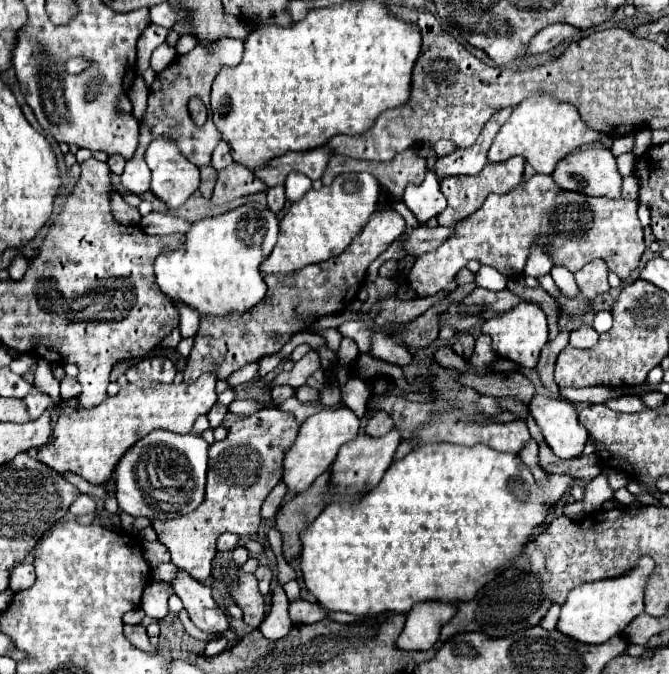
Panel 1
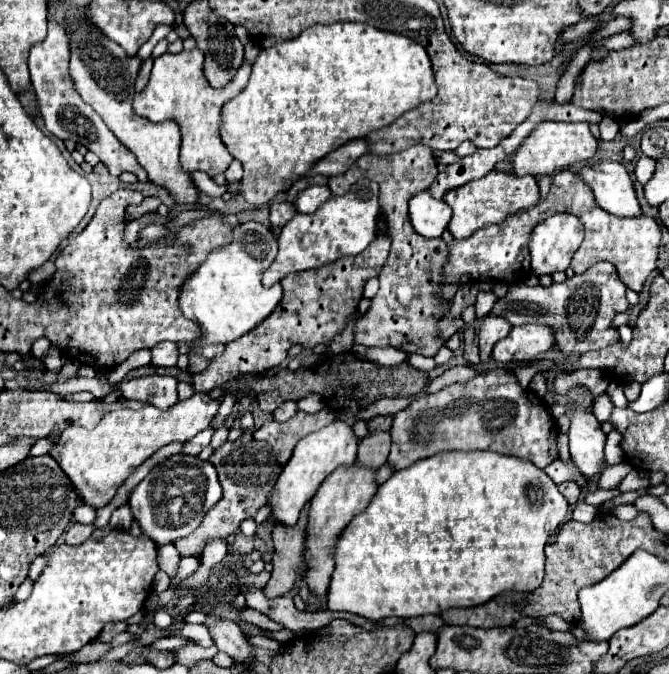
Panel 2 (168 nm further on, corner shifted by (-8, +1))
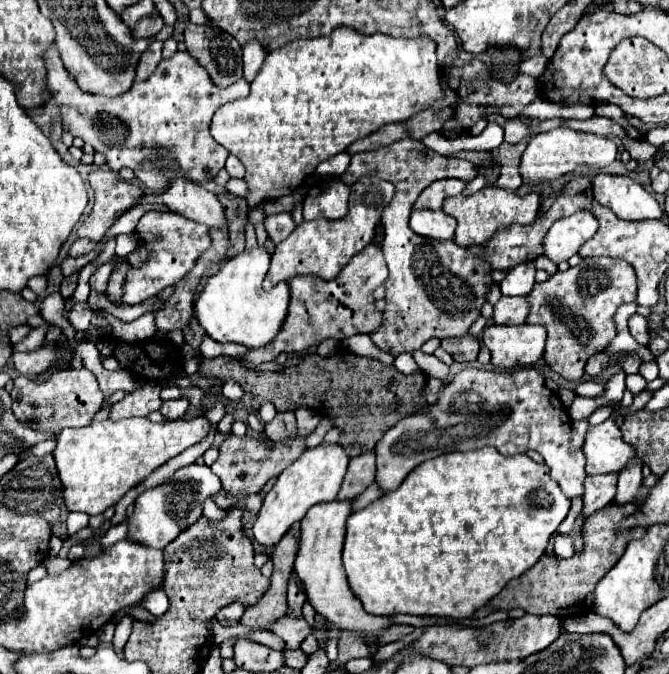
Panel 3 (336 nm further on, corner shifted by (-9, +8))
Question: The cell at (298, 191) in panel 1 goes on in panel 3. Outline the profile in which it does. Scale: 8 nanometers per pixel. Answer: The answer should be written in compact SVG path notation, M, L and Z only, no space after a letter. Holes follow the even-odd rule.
M325 179L313 185L303 201L303 217L305 219L337 219L347 213L349 187L339 179Z

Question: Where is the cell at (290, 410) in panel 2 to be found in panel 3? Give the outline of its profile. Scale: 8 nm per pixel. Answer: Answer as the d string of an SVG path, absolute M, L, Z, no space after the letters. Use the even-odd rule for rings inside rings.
M283 411L277 413L271 423L265 425L265 435L271 441L281 441L281 437L291 437L295 433L295 413L293 411Z

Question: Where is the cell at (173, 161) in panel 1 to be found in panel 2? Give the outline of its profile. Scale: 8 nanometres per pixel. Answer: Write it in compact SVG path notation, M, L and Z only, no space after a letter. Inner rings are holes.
M192 172L192 178L194 178L194 184L196 188L206 194L206 196L222 196L224 192L228 192L228 186L218 186L208 174L204 172Z

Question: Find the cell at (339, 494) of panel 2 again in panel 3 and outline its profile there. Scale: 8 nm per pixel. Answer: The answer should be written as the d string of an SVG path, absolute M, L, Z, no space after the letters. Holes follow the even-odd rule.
M335 499L329 503L313 505L307 515L301 521L301 541L299 541L299 553L295 559L295 573L301 581L301 587L305 589L305 595L313 609L323 615L327 621L335 623L341 629L353 629L353 631L365 631L369 635L377 635L381 629L391 625L387 617L377 617L371 613L365 613L361 601L351 595L349 583L345 581L345 571L341 569L341 553L343 553L343 541L345 541L345 521L351 515L353 499Z

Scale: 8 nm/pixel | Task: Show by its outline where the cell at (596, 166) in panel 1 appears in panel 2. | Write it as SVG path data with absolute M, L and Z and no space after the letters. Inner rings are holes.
M596 162L592 168L582 168L580 176L592 188L596 204L614 216L642 216L630 174L620 162Z

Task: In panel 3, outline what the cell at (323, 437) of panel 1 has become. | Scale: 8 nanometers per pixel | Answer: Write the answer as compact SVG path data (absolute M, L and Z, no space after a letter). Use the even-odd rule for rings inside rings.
M319 443L317 447L305 449L301 453L301 457L295 459L277 477L273 489L263 499L257 521L253 523L255 539L263 545L275 545L293 523L297 523L305 517L309 507L323 503L323 501L333 501L339 493L347 465L349 465L349 455L343 449L343 445L339 445L339 443Z

